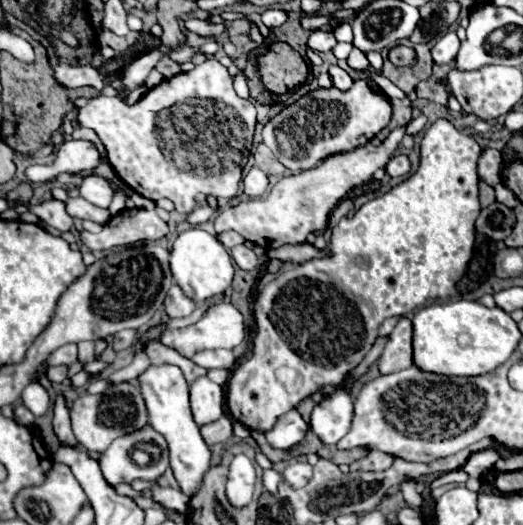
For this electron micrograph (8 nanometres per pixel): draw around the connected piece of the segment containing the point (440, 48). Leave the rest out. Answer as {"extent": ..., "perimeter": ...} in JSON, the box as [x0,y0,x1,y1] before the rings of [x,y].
{"extent":[431,31,459,65],"perimeter":[[[449,31],[435,43],[435,47],[431,49],[431,55],[437,65],[447,65],[447,63],[453,63],[457,51],[459,51],[459,39],[453,31]]]}

